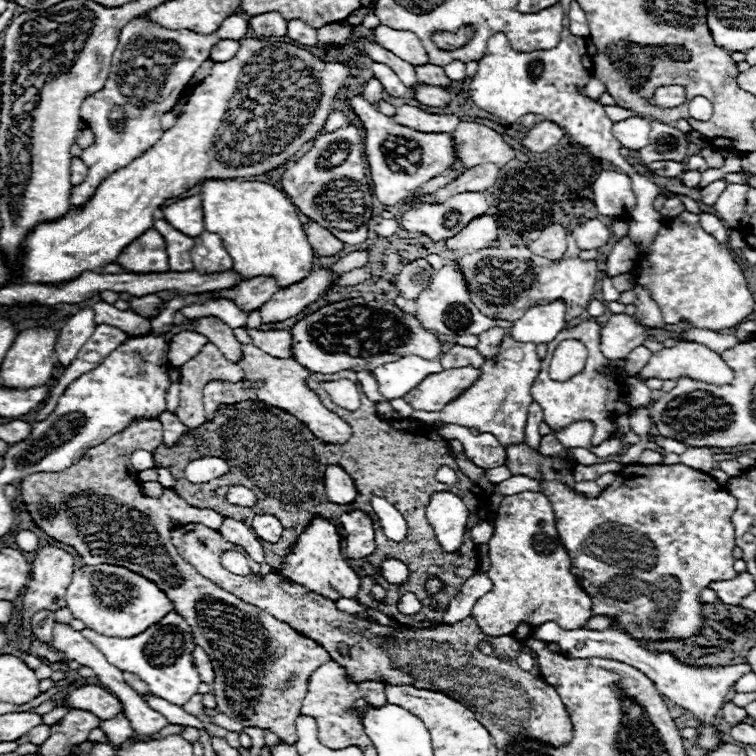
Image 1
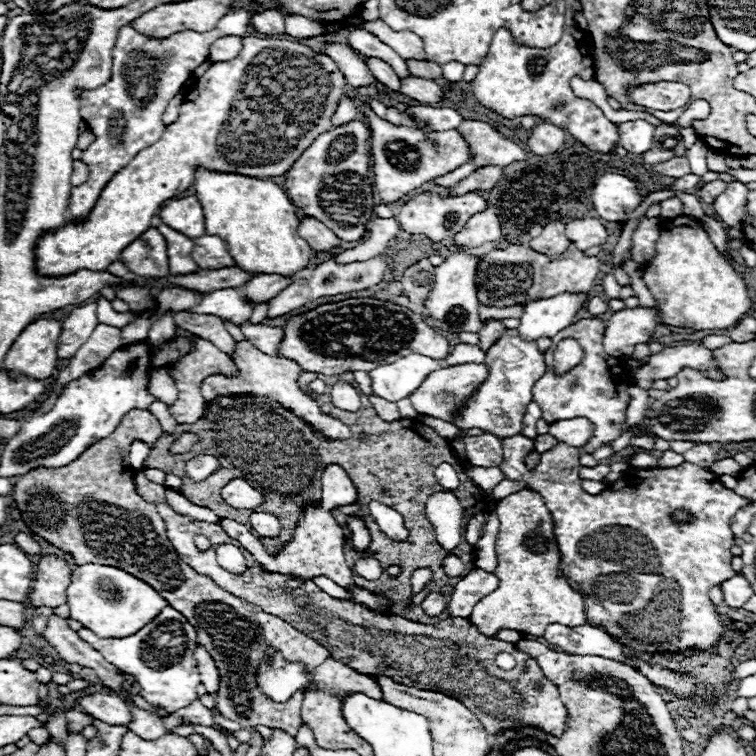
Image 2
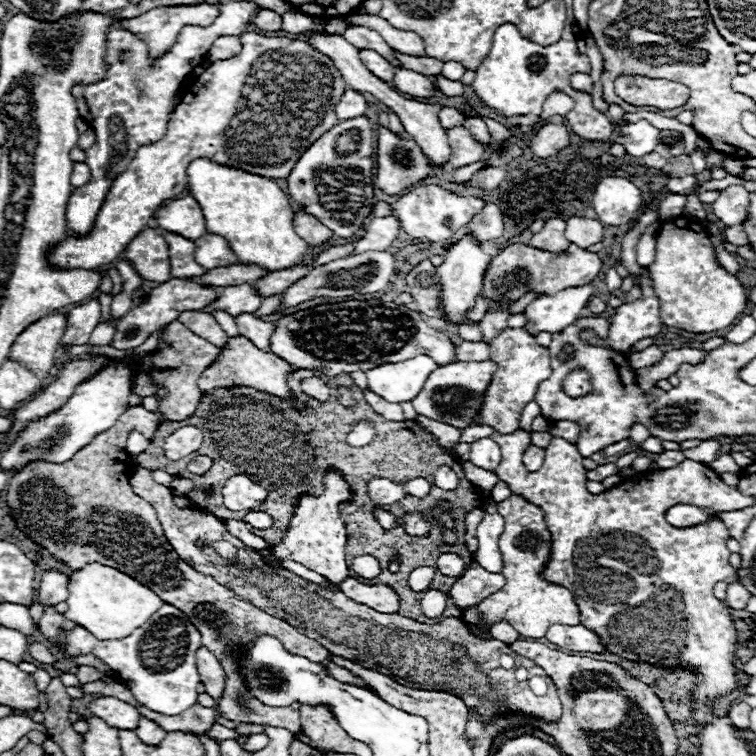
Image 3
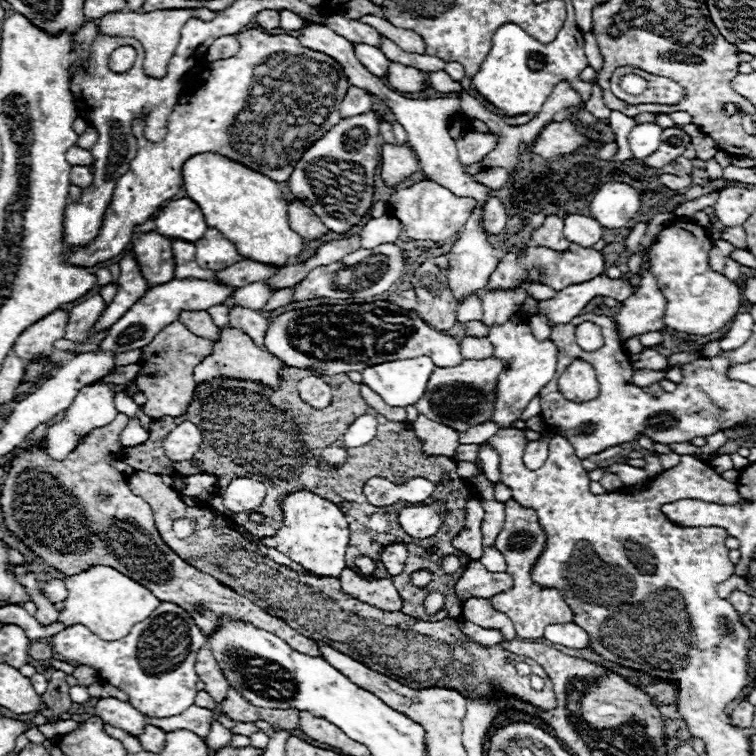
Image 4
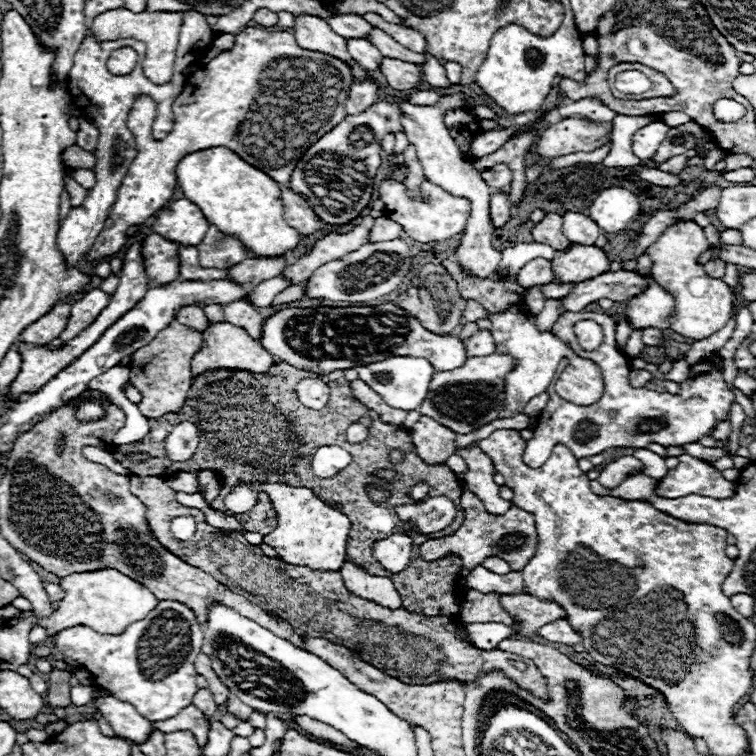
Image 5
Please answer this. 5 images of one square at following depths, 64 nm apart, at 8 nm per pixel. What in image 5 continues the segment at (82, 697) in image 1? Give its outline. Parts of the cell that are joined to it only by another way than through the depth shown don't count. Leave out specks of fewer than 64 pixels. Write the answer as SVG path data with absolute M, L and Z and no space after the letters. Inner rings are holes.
M114 696L96 698L94 706L108 720L118 738L130 740L140 746L148 740L148 736L154 730L154 726L142 714L138 714L138 710L132 704L126 704Z

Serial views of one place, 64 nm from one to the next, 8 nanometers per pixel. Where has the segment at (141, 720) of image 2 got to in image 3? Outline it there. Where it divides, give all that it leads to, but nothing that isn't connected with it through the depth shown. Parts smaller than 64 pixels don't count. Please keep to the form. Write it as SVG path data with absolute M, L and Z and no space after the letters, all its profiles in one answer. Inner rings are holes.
M142 718L142 720L138 722L136 734L138 734L138 738L140 738L146 746L158 746L158 744L164 740L164 736L166 736L166 732L164 732L156 722L146 720L146 718Z

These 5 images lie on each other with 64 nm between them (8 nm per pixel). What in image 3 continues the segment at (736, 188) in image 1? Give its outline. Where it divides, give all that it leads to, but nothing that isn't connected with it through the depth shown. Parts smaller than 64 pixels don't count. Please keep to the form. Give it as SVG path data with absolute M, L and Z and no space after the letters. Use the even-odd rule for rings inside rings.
M728 186L720 192L716 202L712 204L714 214L726 226L742 224L748 218L750 208L750 192L744 186Z

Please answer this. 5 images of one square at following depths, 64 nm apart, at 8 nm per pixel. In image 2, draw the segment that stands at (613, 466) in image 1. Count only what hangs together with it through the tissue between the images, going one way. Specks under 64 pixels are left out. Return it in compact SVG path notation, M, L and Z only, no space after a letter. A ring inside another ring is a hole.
M604 464L594 466L594 468L586 468L586 466L580 468L580 476L582 476L582 480L601 481L608 476L608 472L610 472L610 466L604 466Z

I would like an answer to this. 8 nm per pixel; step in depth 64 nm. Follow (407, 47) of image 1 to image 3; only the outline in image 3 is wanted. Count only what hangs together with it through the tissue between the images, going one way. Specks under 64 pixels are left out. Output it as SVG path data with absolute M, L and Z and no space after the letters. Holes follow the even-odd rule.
M368 14L348 16L348 22L376 30L388 42L388 46L392 46L398 52L406 52L410 56L424 56L424 42L422 42L422 38L416 32L396 30L384 18L368 16Z

